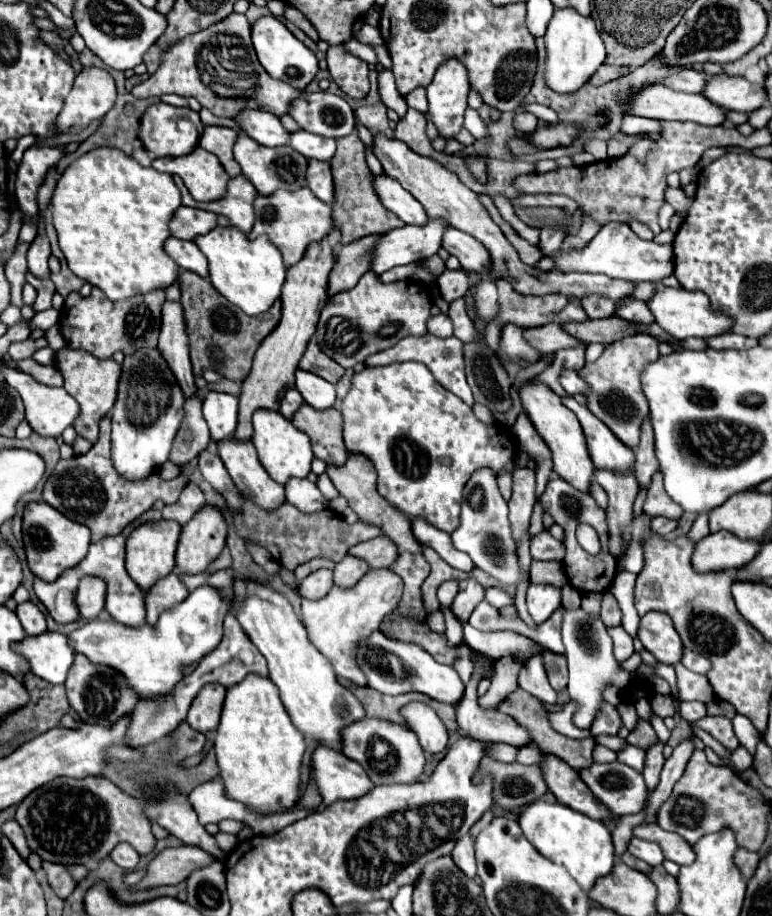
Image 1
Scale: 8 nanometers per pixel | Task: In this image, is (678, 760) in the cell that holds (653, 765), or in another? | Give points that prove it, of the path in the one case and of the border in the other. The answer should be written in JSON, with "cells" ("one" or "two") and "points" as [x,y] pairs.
{"cells":"two","points":[[647,801],[658,787],[661,771],[666,760]]}

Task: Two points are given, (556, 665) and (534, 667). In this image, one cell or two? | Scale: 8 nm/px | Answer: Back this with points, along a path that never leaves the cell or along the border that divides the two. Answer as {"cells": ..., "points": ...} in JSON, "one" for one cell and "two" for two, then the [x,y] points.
{"cells":"two","points":[[542,651],[549,683],[551,684],[551,687],[553,687],[553,689],[558,693]]}

